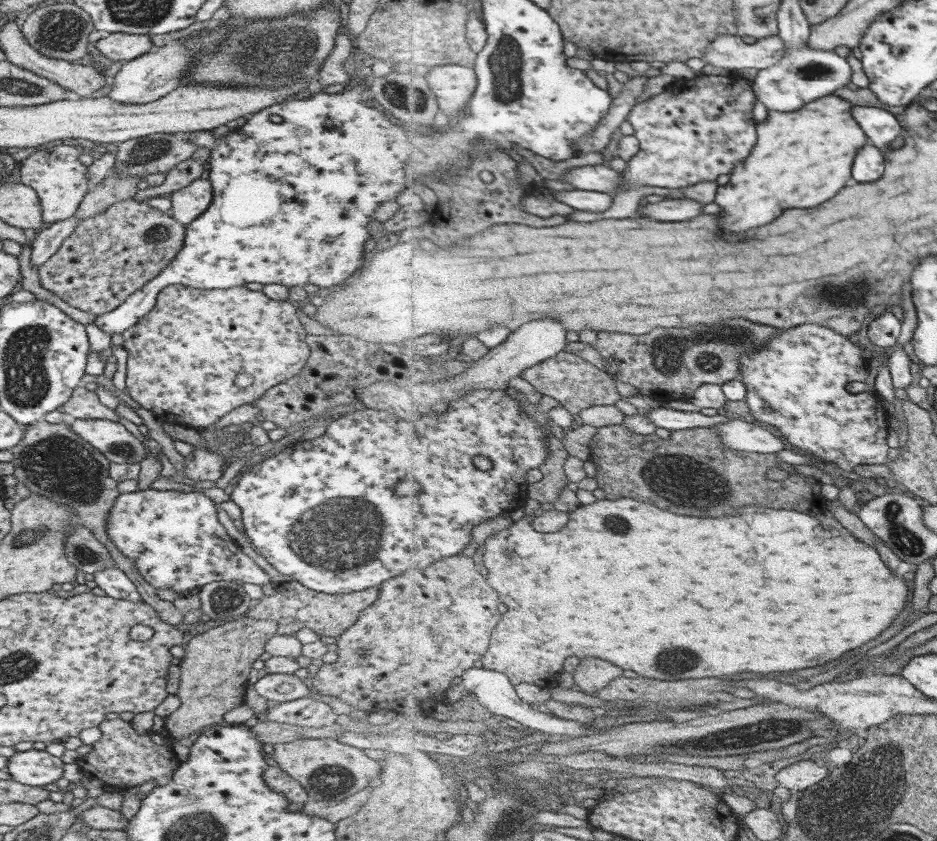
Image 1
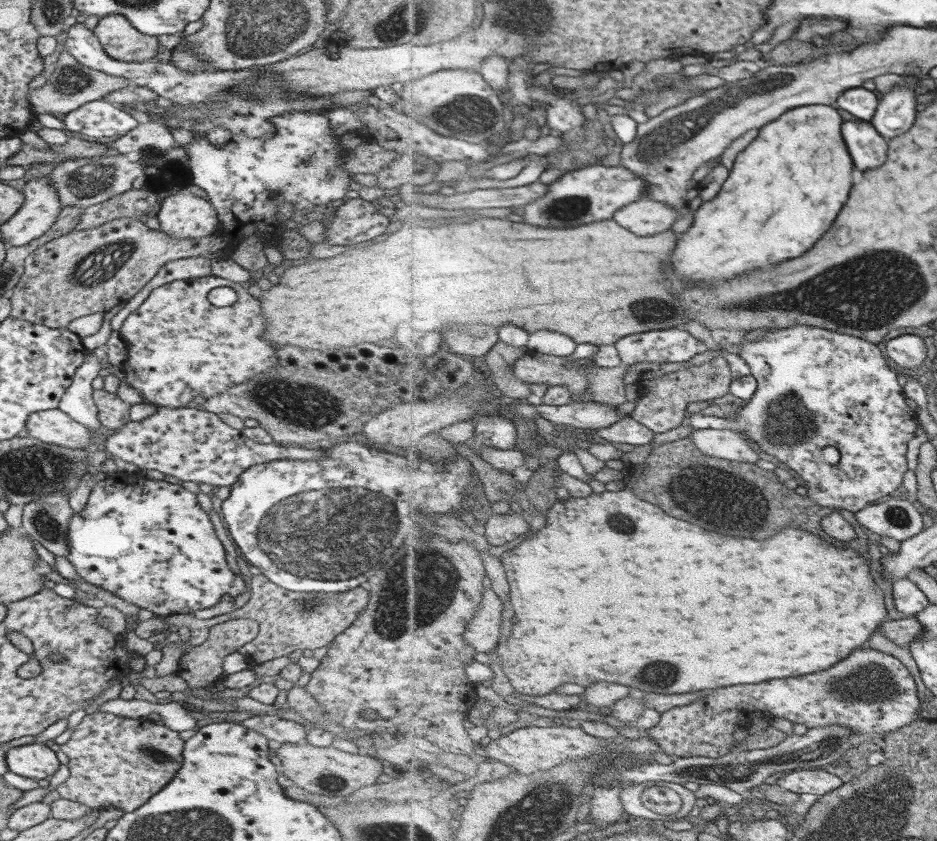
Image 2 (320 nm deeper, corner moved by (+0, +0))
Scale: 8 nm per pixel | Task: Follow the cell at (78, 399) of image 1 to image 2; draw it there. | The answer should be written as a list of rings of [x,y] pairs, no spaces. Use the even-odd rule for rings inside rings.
[[[94,389],[93,399],[98,409],[99,421],[106,431],[119,429],[130,420],[131,405],[125,403],[118,395],[104,389]]]

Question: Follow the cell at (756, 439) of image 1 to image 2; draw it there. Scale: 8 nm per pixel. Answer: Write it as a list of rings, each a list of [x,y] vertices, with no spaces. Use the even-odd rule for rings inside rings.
[[[730,428],[695,429],[690,437],[699,450],[710,456],[745,463],[756,463],[760,460],[760,454],[752,448],[752,444],[738,431]]]

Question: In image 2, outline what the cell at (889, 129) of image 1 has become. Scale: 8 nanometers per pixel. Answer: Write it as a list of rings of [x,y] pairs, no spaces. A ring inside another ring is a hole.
[[[864,87],[847,90],[839,98],[838,102],[841,108],[867,121],[875,119],[881,103],[876,90],[868,90],[868,88]]]

